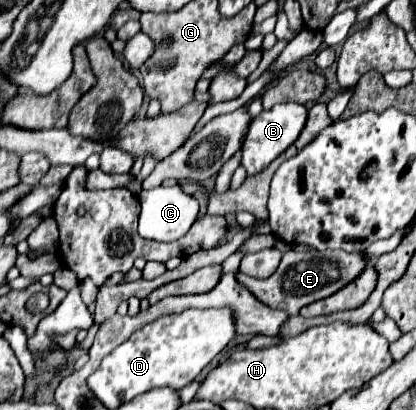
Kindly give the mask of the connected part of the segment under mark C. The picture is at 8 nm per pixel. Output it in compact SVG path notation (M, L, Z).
M179 184L167 190L143 190L139 194L139 202L143 208L139 218L139 236L155 242L173 242L187 234L199 212L199 202L193 196L187 196Z

